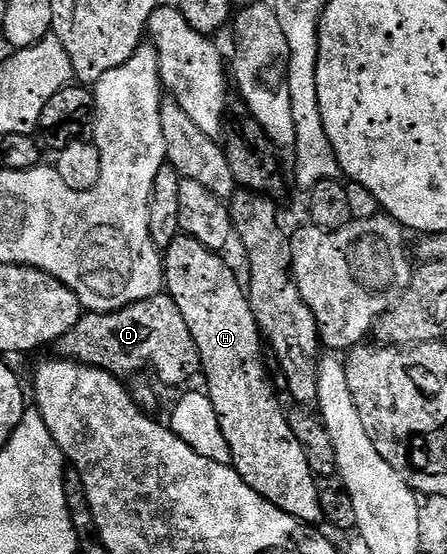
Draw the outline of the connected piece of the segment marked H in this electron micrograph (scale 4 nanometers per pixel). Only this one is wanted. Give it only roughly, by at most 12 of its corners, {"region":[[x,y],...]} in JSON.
{"region":[[179,234],[164,291],[196,341],[240,478],[323,522],[247,288]]}

